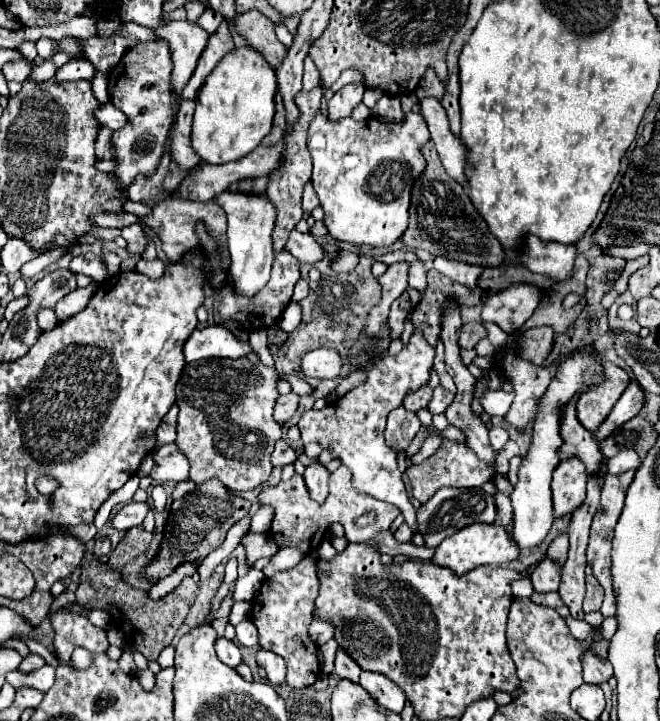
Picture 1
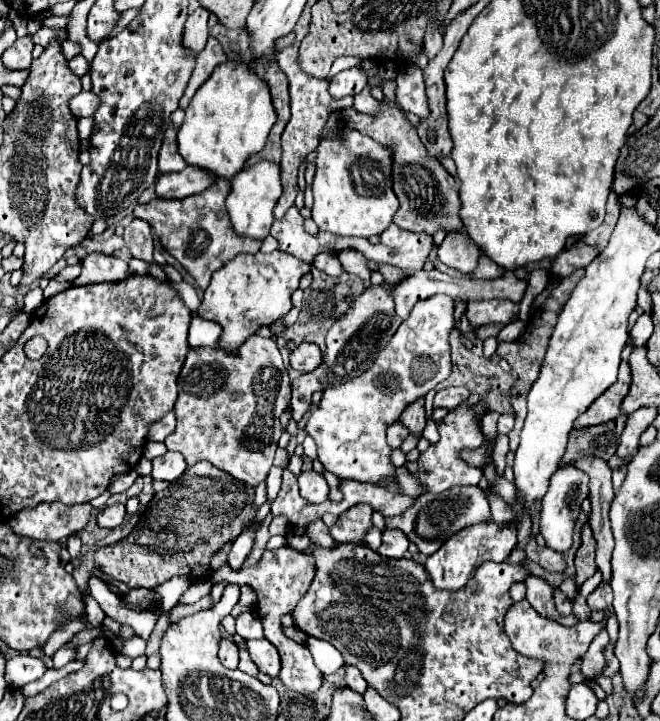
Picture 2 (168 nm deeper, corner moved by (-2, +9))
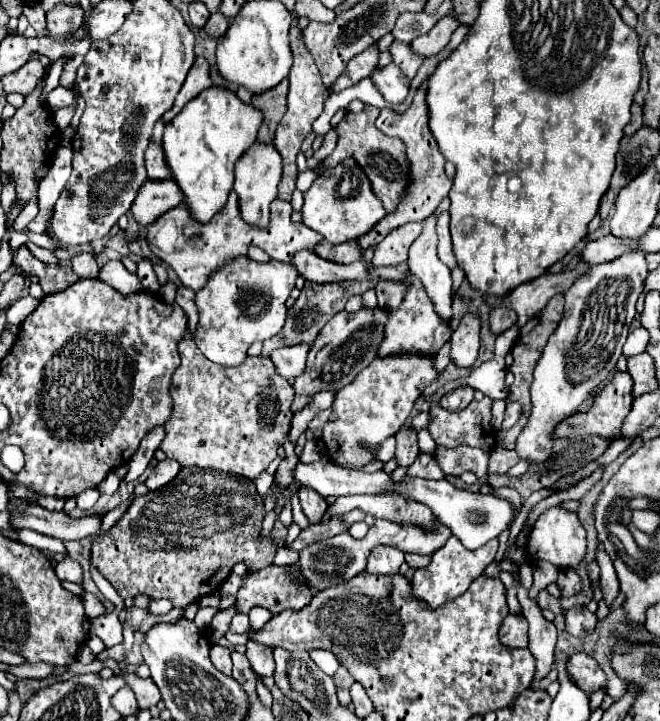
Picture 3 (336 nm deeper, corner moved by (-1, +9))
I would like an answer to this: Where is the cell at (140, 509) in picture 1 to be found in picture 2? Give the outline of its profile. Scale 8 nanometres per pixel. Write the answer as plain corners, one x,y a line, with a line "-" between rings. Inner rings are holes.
114,504
114,506
104,508
104,510
98,514
98,524
100,524
102,528
112,530
112,528
120,526
120,524
124,522
124,518
126,518
126,506
124,506
124,504

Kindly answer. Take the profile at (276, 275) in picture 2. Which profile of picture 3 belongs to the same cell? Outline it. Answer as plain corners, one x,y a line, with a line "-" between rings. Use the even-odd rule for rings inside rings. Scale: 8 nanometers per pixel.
247,256
235,258
223,266
213,278
195,294
199,322
193,332
193,342
215,364
239,366
247,358
247,348
253,342
263,342
279,334
285,324
285,300
295,288
297,270
285,262
253,262

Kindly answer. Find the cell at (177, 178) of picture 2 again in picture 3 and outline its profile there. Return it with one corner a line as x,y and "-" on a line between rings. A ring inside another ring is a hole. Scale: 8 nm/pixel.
147,180
139,188
137,198
133,200
131,214
141,226
149,226
159,216
163,216
167,210
171,210
179,204
181,204
181,190
177,190
177,186
173,186
173,180
165,180
165,182

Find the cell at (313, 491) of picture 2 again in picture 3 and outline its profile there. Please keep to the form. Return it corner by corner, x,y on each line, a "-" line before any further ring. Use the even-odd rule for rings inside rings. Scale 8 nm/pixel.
299,490
299,500
301,500
301,510
307,516
309,524
319,524
327,510
325,498
321,498
321,494
317,494
315,490

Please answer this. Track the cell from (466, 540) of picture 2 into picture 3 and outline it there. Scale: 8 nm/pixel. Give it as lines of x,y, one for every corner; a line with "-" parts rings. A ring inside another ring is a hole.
449,538
447,544
443,548
439,548
433,556
431,556
431,564
427,568
421,568
413,574
411,586
413,586
413,598
417,598
419,602
425,602
431,610
443,606
445,602
455,600
457,596
461,596
469,584
483,574
483,570
493,562
495,552
497,552
497,540
487,542
485,546
477,548
477,550
465,550
465,546
461,546
461,542
457,542
457,538

